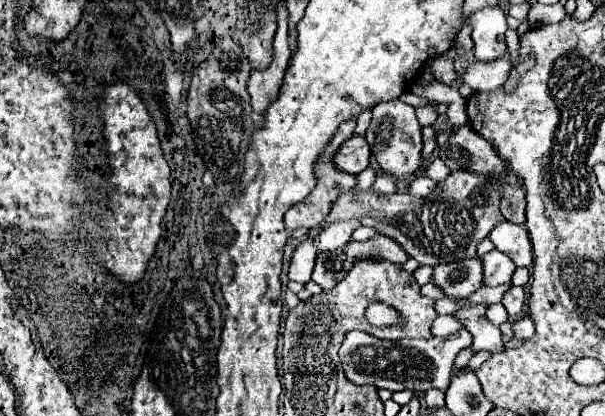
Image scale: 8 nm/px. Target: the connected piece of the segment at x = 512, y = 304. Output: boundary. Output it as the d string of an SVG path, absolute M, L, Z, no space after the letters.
M509 289L501 301L505 309L509 311L511 317L523 313L523 303L525 303L525 291L523 289Z

